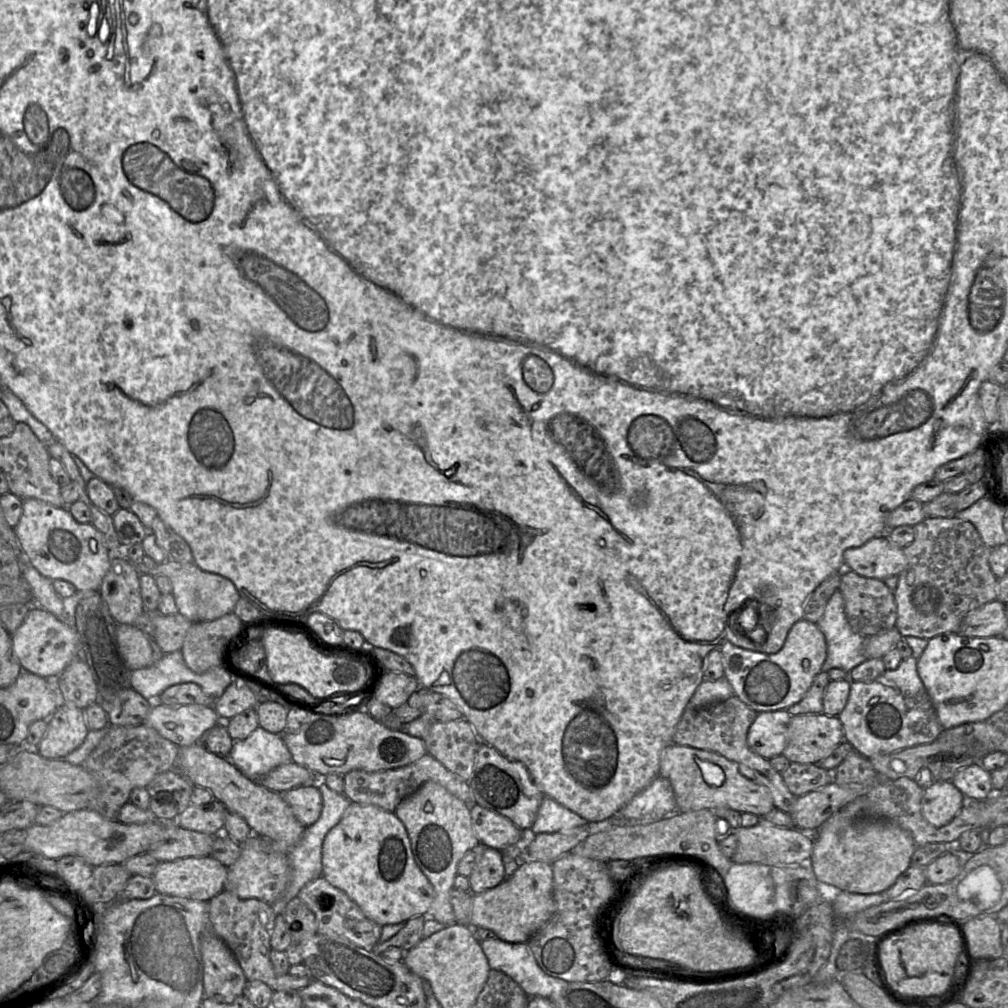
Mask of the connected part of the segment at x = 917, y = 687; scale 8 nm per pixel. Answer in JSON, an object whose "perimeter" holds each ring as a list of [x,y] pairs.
{"perimeter":[[[912,656],[902,659],[898,668],[885,670],[871,682],[851,681],[847,703],[837,717],[844,729],[844,740],[866,758],[930,743],[944,730],[939,723],[933,702],[918,675],[917,659]]]}

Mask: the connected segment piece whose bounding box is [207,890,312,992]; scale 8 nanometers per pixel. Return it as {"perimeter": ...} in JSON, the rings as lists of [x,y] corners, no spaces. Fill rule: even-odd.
{"perimeter":[[[223,890],[208,902],[209,919],[212,930],[232,951],[247,981],[258,980],[275,991],[300,990],[310,984],[311,977],[297,978],[277,974],[270,961],[270,936],[276,914],[271,906],[258,899],[241,899],[229,890]]]}

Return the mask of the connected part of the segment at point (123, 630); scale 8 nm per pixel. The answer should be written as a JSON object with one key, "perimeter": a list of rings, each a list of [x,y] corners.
{"perimeter":[[[117,624],[116,641],[120,654],[131,671],[154,663],[150,638],[134,625]]]}

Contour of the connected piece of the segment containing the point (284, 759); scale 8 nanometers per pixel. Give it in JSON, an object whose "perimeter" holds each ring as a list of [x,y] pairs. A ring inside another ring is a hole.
{"perimeter":[[[258,726],[247,738],[234,741],[227,757],[246,777],[256,780],[279,765],[292,762],[282,734]]]}

